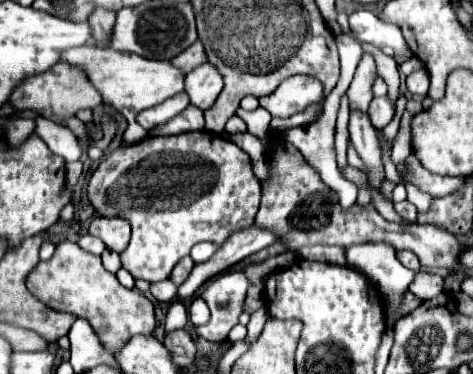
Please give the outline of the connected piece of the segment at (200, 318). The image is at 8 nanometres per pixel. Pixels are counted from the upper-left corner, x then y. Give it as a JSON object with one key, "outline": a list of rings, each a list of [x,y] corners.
{"outline":[[[194,298],[194,302],[188,308],[188,316],[190,316],[190,320],[192,320],[194,326],[200,326],[200,324],[208,322],[210,310],[208,310],[208,306],[206,306],[206,302],[202,298]]]}

